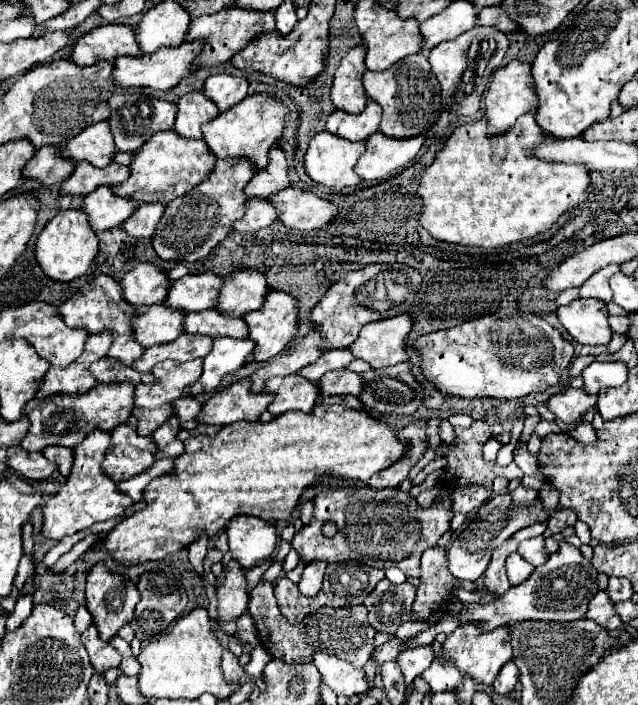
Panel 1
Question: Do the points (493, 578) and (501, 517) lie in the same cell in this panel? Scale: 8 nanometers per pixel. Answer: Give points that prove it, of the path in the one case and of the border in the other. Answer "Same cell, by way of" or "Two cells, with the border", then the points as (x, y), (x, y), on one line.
Two cells, with the border (484, 576), (490, 564), (491, 556), (499, 546), (502, 546), (504, 541), (507, 541), (520, 529), (529, 527), (535, 524), (535, 522), (544, 524)

